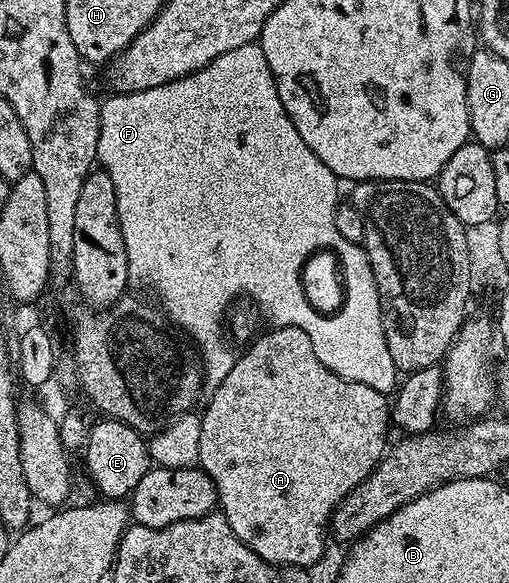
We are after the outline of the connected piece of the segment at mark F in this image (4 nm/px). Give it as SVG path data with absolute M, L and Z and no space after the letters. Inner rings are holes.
M257 42L240 45L240 49L228 49L228 53L216 57L204 69L176 81L156 85L156 89L114 93L109 97L111 99L103 98L100 103L97 162L101 170L106 171L108 177L112 177L112 186L116 188L118 224L124 237L124 249L128 253L128 273L135 284L138 282L142 287L151 287L162 298L161 310L196 344L202 358L203 386L210 391L218 388L235 364L236 351L233 351L229 341L224 338L224 317L228 307L238 297L244 296L255 299L262 306L263 315L272 321L274 327L304 329L304 333L308 333L308 341L312 341L312 350L316 352L316 357L320 357L322 364L332 369L332 373L360 385L372 385L372 389L377 391L393 392L399 386L400 372L392 361L392 353L388 353L388 341L382 324L382 306L378 300L378 286L370 264L370 251L362 243L347 241L336 230L334 210L340 202L340 180L332 173L332 169L328 169L328 165L324 165L324 161L320 161L320 157L316 157L316 153L312 153L312 149L308 149L308 145L304 145L304 137L300 137L296 125L292 125L280 101L274 74L268 65L268 57L264 57L262 46ZM327 245L338 247L338 252L343 256L342 264L348 272L347 278L350 279L350 303L346 303L346 311L342 311L338 319L318 319L318 315L314 315L309 295L306 295L302 288L302 266L306 251Z

